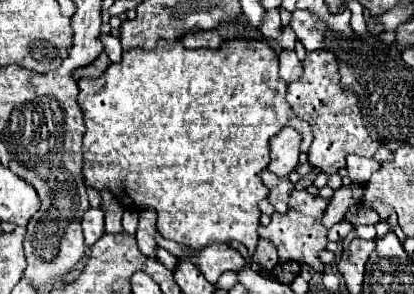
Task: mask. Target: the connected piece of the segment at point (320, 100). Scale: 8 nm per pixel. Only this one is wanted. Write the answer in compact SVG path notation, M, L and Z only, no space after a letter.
M317 49L307 53L303 59L303 75L299 81L289 83L287 103L291 105L295 117L307 121L313 131L313 143L309 149L309 163L317 165L323 173L333 175L345 167L345 157L355 153L363 157L373 157L379 143L373 141L363 125L357 97L349 97L341 87L341 73L337 57L327 49Z

